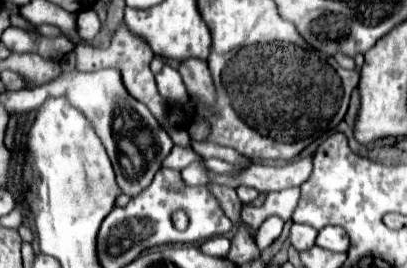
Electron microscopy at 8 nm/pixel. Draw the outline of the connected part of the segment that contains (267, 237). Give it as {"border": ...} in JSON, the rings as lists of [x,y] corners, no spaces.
{"border":[[[267,217],[257,231],[257,247],[261,251],[267,249],[281,235],[281,227],[283,227],[283,221],[279,217]]]}

